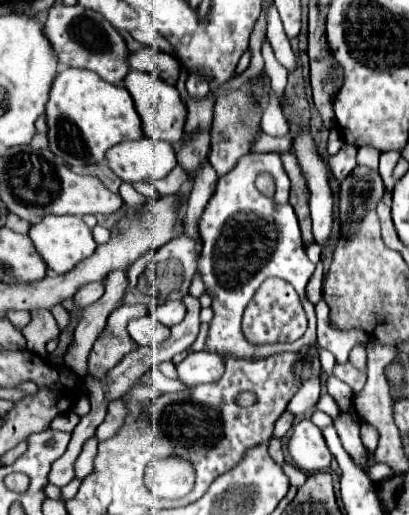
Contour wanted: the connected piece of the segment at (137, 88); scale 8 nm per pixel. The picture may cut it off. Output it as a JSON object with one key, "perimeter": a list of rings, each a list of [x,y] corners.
{"perimeter":[[[130,71],[124,79],[124,87],[128,89],[128,93],[134,99],[136,111],[142,119],[142,127],[146,137],[150,139],[164,139],[170,143],[176,143],[182,137],[182,127],[186,121],[186,105],[180,99],[180,93],[176,91],[176,87],[164,83],[162,79],[142,73],[142,71]]]}

